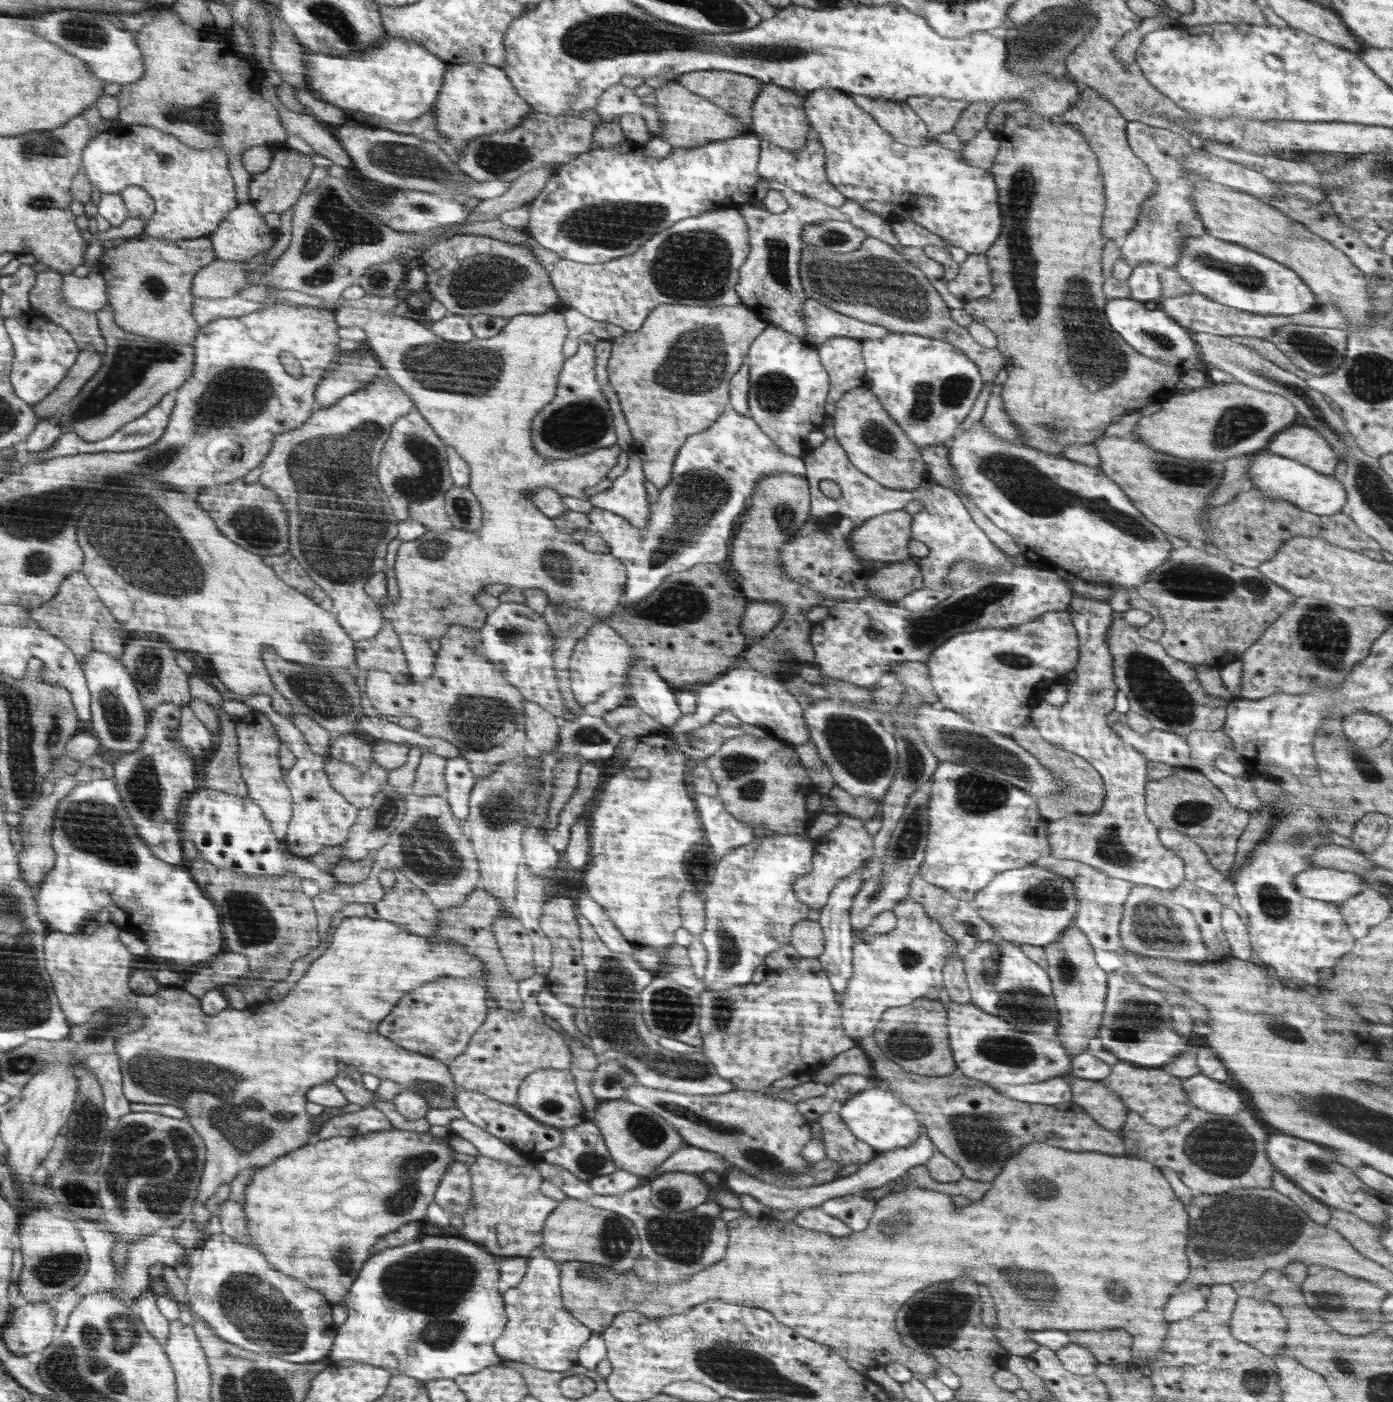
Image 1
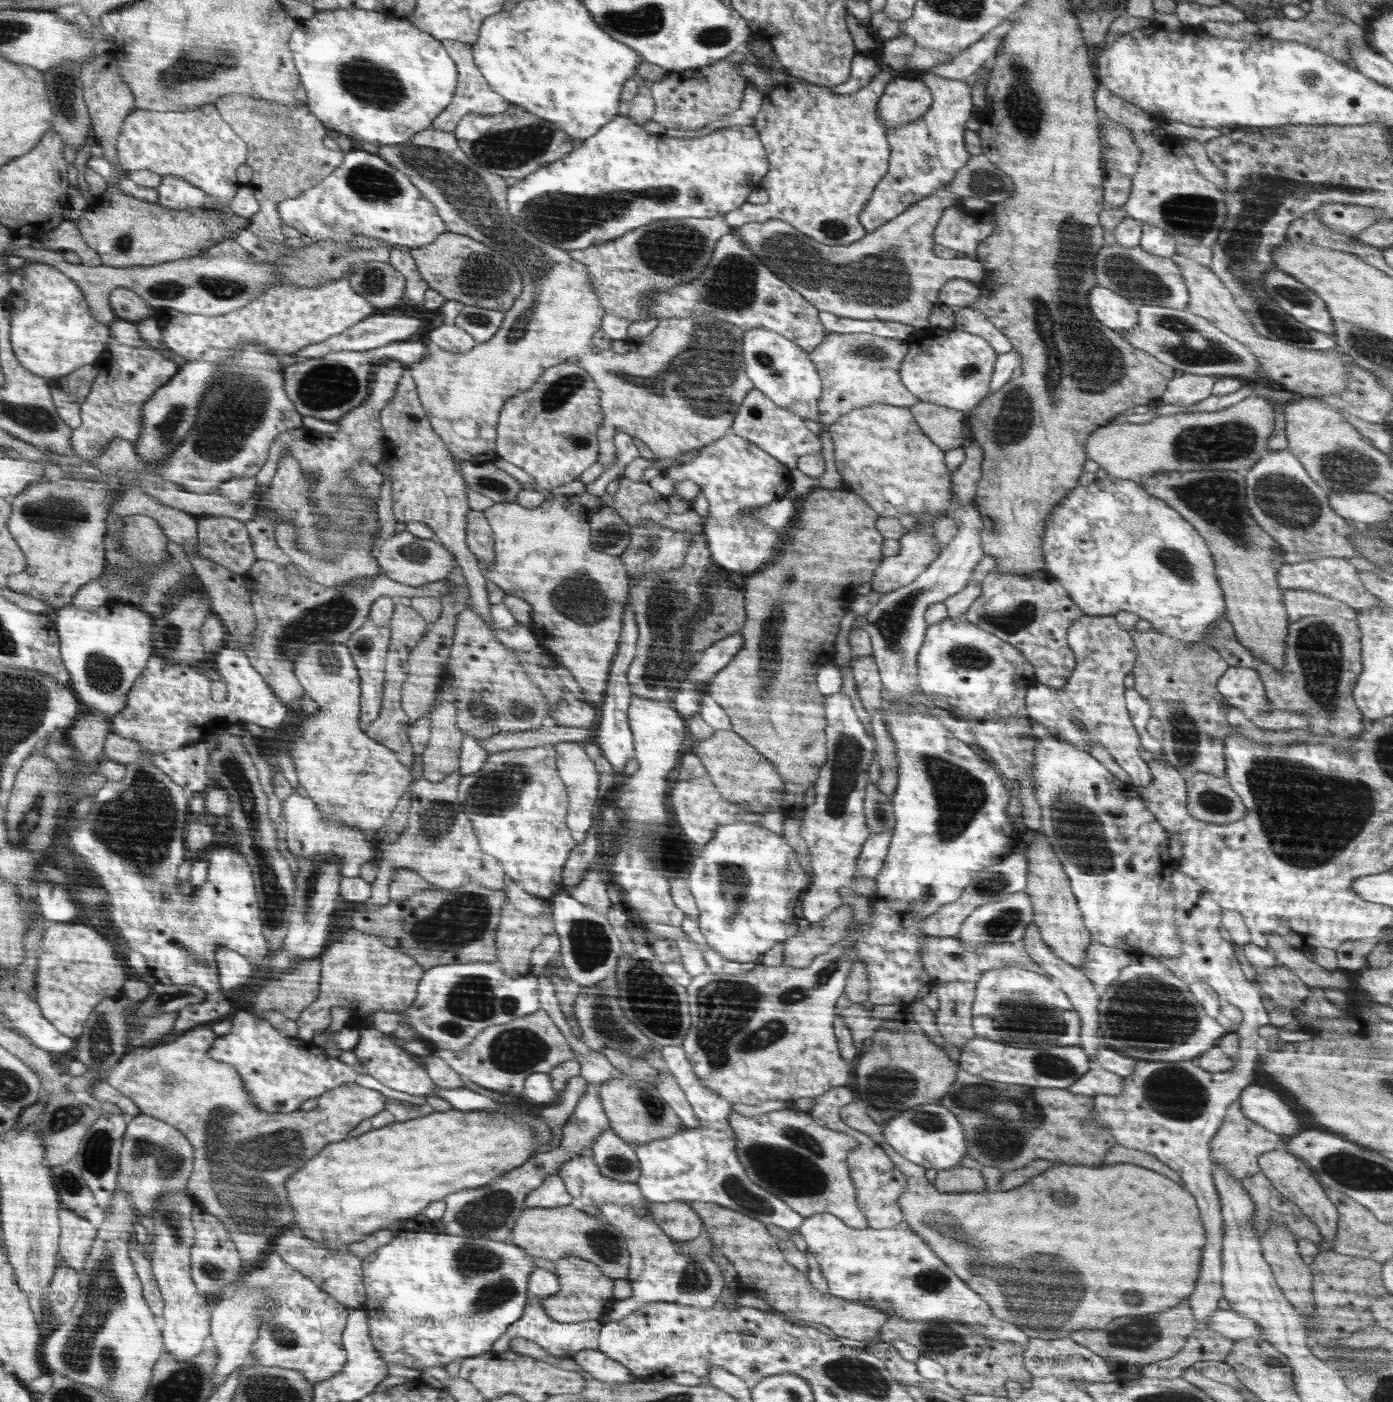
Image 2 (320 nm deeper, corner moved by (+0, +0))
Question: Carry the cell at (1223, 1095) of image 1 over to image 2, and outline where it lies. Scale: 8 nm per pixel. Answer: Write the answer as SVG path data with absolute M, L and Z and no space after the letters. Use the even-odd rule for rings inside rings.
M1248 1086L1238 1100L1243 1113L1250 1120L1270 1132L1283 1135L1284 1138L1294 1136L1304 1128L1304 1122L1298 1118L1298 1112L1278 1092L1270 1092L1270 1088Z

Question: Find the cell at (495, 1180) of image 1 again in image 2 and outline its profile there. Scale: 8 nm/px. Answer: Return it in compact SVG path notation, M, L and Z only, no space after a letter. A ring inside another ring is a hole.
M552 1175L543 1182L542 1186L531 1192L523 1203L523 1208L565 1207L570 1205L572 1200L573 1196L570 1196L564 1180L558 1175Z

